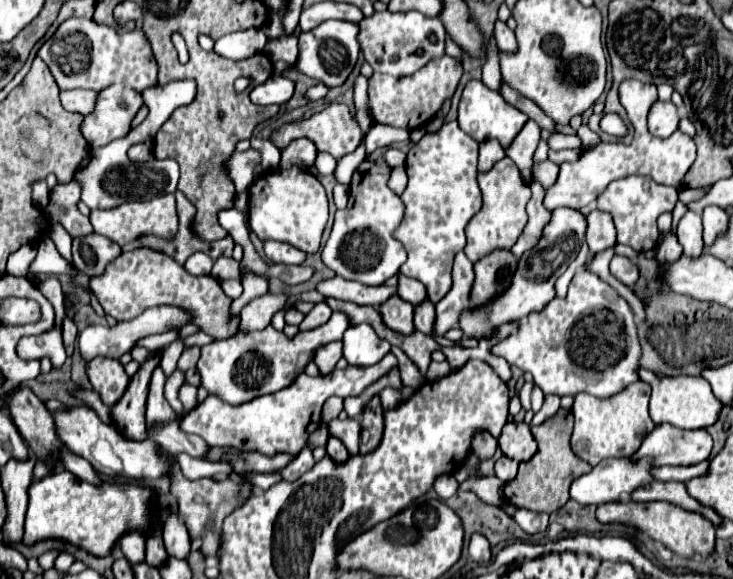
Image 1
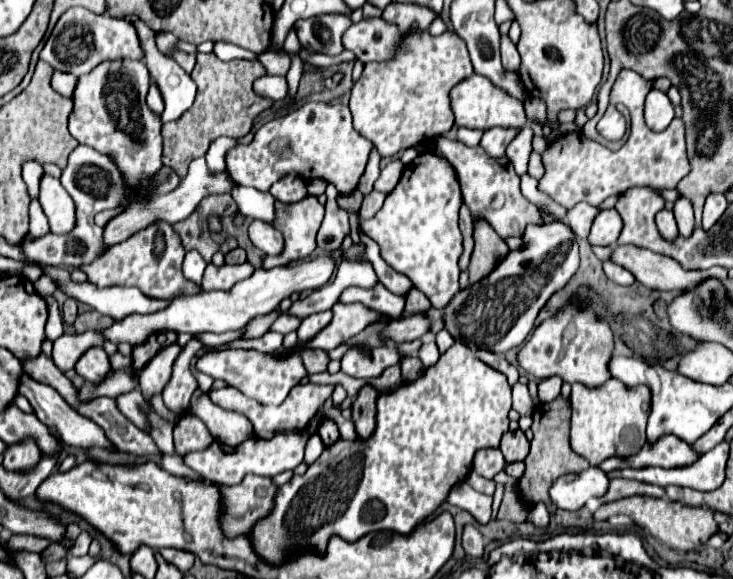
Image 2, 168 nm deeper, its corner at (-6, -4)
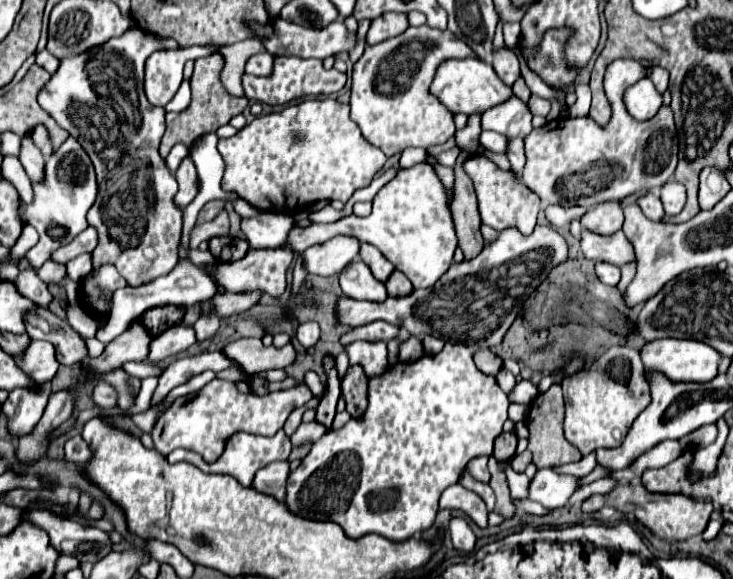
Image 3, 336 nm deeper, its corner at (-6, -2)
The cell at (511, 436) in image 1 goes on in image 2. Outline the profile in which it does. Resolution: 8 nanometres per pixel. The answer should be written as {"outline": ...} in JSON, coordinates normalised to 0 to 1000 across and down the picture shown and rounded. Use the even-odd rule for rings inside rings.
{"outline":[[[704,743],[704,746],[690,746],[685,753],[685,763],[682,763],[682,781],[688,784],[688,794],[696,801],[696,798],[707,798],[707,794],[715,794],[718,784],[723,777],[723,763],[718,760],[715,746],[712,743]]]}

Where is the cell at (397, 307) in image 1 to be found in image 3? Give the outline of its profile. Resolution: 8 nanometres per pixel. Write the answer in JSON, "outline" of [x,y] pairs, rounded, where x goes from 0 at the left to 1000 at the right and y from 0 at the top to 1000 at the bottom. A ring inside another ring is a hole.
{"outline":[[[480,453],[472,459],[472,466],[464,477],[464,494],[469,511],[483,518],[505,518],[505,522],[521,522],[529,515],[527,494],[505,473],[505,463],[497,453]]]}

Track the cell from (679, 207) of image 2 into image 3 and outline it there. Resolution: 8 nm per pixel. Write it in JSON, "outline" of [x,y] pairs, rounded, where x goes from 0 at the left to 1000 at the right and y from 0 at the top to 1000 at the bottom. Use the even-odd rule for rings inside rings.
{"outline":[[[920,311],[909,314],[903,321],[903,352],[909,363],[909,373],[925,373],[936,356],[936,325]]]}

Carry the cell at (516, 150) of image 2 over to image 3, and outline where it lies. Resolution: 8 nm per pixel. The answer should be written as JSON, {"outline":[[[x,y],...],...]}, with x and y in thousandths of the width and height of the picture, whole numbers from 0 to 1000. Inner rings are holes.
{"outline":[[[658,228],[655,235],[655,249],[660,259],[668,259],[668,263],[679,263],[679,266],[690,266],[693,259],[693,238],[679,231],[679,228]]]}

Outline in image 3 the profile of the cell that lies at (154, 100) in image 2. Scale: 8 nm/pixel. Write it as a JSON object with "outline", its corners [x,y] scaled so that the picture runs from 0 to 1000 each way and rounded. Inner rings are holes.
{"outline":[[[259,79],[248,86],[216,86],[199,104],[196,155],[207,183],[226,183],[248,142],[248,117],[256,100],[278,100],[297,90],[300,79]]]}

